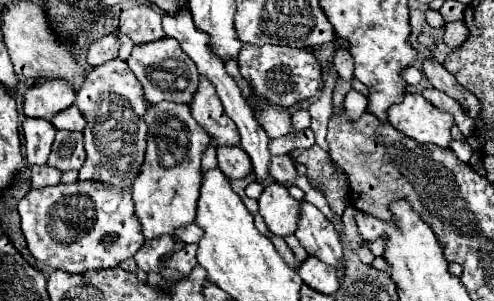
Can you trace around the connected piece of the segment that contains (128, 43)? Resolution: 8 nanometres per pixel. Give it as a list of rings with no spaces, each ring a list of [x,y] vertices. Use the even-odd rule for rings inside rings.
[[[116,31],[116,35],[118,35],[118,39],[120,39],[120,51],[118,51],[118,57],[122,59],[122,61],[126,61],[128,59],[128,55],[130,55],[130,51],[132,51],[132,47],[134,47],[134,43],[132,43],[132,39],[128,39],[124,33],[120,33],[120,31]]]

